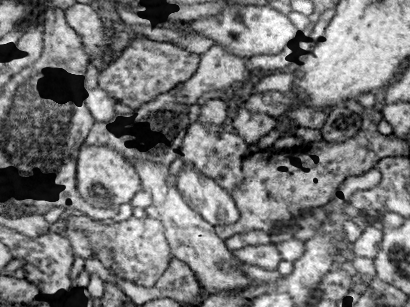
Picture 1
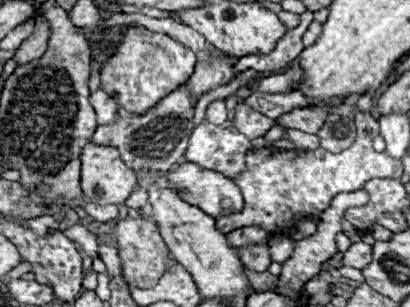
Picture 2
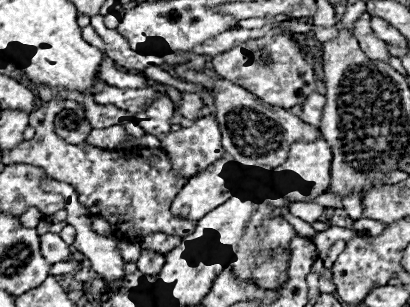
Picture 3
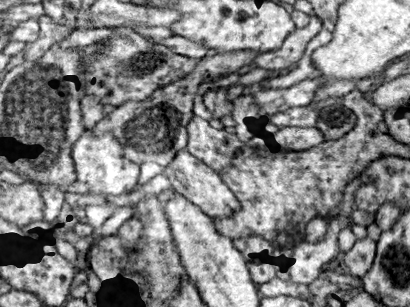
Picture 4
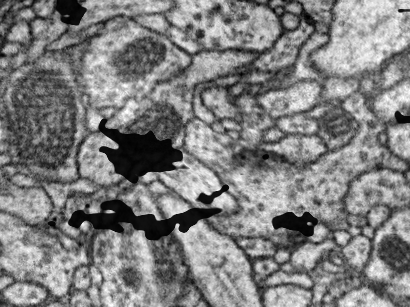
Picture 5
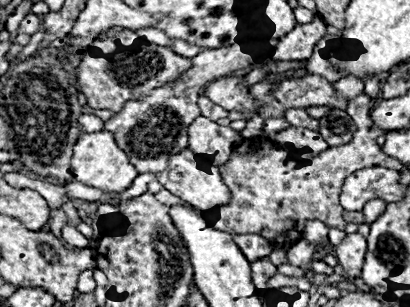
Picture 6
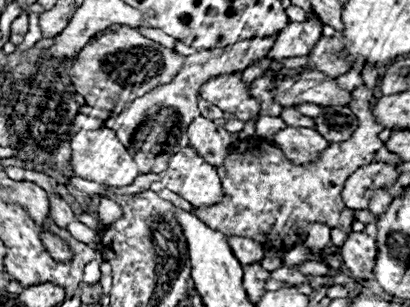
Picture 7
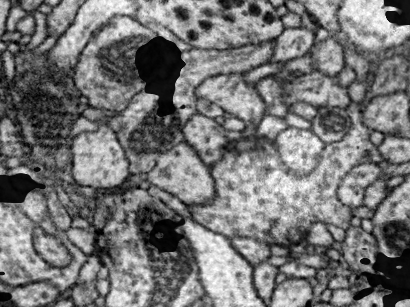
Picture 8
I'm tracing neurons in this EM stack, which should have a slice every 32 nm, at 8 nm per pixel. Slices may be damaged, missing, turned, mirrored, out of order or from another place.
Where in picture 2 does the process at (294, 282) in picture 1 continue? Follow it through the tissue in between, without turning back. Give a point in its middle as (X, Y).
(305, 265)

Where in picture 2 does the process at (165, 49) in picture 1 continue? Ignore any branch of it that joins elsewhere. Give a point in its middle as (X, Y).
(143, 66)

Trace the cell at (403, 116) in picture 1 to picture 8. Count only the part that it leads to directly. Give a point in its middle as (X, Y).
(398, 150)

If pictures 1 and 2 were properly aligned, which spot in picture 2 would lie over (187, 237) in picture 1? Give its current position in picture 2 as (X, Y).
(184, 235)

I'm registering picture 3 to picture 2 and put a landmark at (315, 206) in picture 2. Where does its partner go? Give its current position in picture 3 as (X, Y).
(93, 202)

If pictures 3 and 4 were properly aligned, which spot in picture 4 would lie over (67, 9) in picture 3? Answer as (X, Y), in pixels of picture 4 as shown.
(344, 10)

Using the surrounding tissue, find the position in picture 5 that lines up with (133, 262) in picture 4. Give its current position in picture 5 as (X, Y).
(130, 257)

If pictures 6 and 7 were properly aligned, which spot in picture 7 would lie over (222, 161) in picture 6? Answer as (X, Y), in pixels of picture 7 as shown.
(221, 164)

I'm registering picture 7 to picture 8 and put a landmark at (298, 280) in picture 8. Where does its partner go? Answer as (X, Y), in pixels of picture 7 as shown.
(290, 288)

